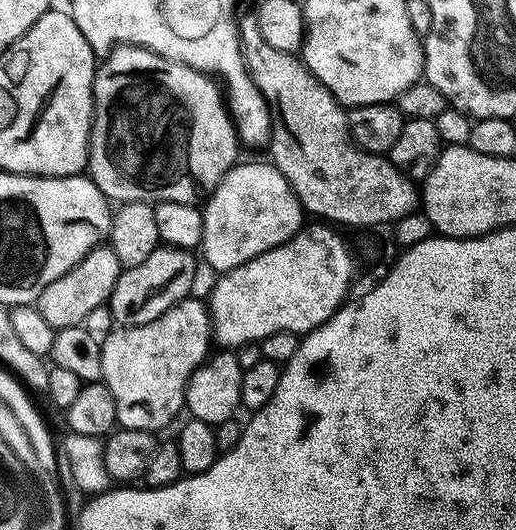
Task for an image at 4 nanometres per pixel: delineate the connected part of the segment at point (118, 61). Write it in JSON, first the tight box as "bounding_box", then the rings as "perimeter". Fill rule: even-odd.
{"bounding_box":[88,44,239,204],"perimeter":[[[123,44],[105,57],[106,60],[97,65],[94,74],[94,122],[90,125],[90,158],[88,161],[88,175],[94,185],[106,195],[107,201],[125,202],[127,200],[149,200],[154,204],[164,202],[184,202],[198,204],[205,201],[214,193],[216,186],[230,173],[231,168],[239,163],[238,130],[234,125],[234,117],[230,113],[224,92],[221,87],[213,84],[211,77],[197,68],[190,68],[187,64],[177,64],[175,60],[165,60],[162,56],[148,51],[146,48],[136,48],[131,44]]]}

